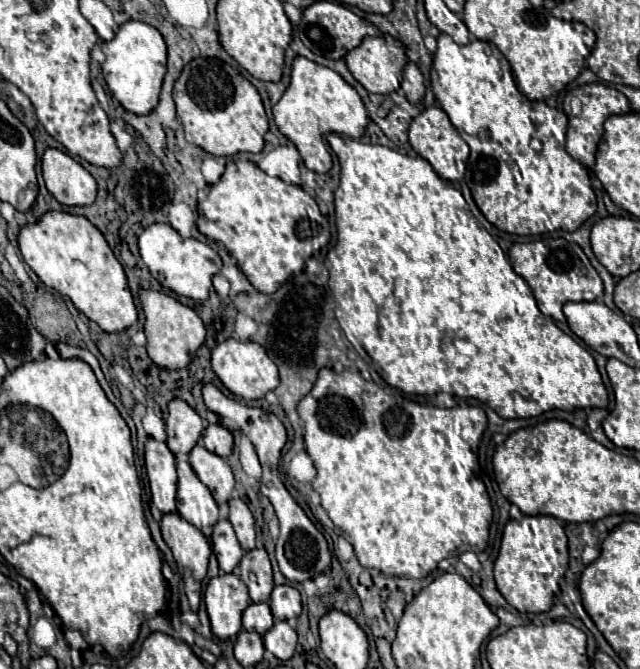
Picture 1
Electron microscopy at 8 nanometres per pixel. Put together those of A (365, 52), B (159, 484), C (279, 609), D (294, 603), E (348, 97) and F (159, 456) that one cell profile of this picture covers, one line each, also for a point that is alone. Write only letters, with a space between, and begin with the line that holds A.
A
B F
C D
E

